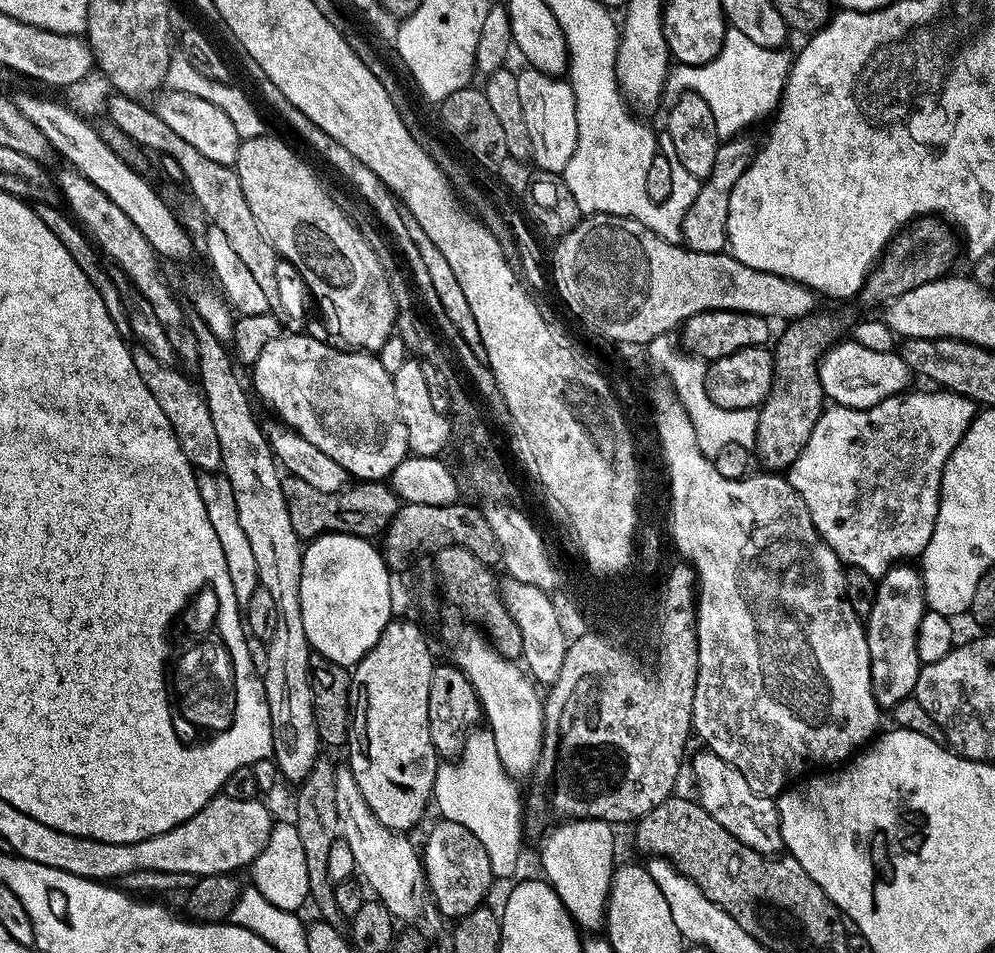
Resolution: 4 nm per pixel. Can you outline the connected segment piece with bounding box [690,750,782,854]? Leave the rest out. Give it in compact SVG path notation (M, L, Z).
M701 750L693 756L691 753L690 764L691 760L692 776L696 779L695 795L698 803L710 814L710 818L714 818L718 826L730 830L730 834L734 834L734 838L738 838L738 842L742 842L745 848L769 854L779 853L782 841L776 800L754 791L743 774L733 764L727 764L722 758L718 758L718 754Z

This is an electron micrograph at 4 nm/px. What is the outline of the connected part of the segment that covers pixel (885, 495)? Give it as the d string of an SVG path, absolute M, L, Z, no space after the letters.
M932 390L936 392L912 392L905 391L892 397L887 397L880 404L870 409L851 409L849 407L833 405L820 413L814 430L804 441L800 455L796 457L791 465L790 483L800 495L804 505L808 508L810 518L814 522L816 532L827 544L833 548L845 565L861 567L868 575L882 578L888 569L897 563L900 556L900 532L899 528L925 528L931 530L936 522L936 514L940 510L940 476L944 473L944 464L950 458L950 454L958 446L958 442L964 437L964 431L972 425L972 418L976 415L978 408L973 401L966 396L957 396L955 392L947 390Z

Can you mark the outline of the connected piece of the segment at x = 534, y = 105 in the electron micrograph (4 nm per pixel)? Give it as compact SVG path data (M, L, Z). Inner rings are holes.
M525 69L517 73L516 80L528 132L538 148L546 148L547 162L562 170L577 146L576 99L572 85L565 79L552 77L536 69Z

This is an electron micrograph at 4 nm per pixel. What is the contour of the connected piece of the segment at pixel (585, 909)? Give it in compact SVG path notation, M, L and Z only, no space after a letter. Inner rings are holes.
M572 818L560 822L540 848L543 879L551 884L566 911L581 929L599 929L604 922L614 871L612 859L616 856L616 836L612 832L615 832L613 825L607 824L605 820Z

